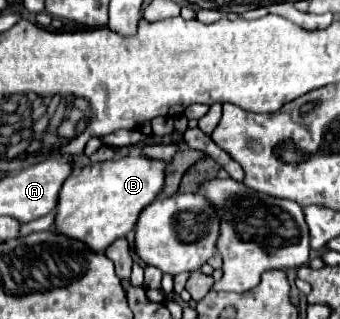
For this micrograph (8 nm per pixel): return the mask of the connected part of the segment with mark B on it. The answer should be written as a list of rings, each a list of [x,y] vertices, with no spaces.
[[[127,155],[123,159],[109,159],[101,163],[91,163],[83,167],[77,175],[71,175],[59,193],[59,207],[57,207],[57,221],[53,231],[63,235],[71,235],[73,239],[83,239],[93,251],[105,251],[115,239],[125,237],[137,223],[139,213],[155,201],[155,197],[163,191],[165,185],[165,169],[167,161],[149,159],[145,155]]]

